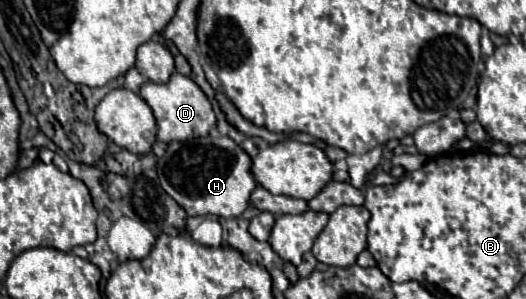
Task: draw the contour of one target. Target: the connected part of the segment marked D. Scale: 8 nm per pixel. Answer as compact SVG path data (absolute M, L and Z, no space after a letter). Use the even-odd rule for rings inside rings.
M174 72L168 82L158 84L158 82L144 82L138 90L140 98L146 100L146 104L152 108L158 134L156 140L160 142L172 142L172 140L186 140L186 138L196 138L202 134L208 134L210 128L216 126L216 116L214 110L206 98L206 94L184 74Z

